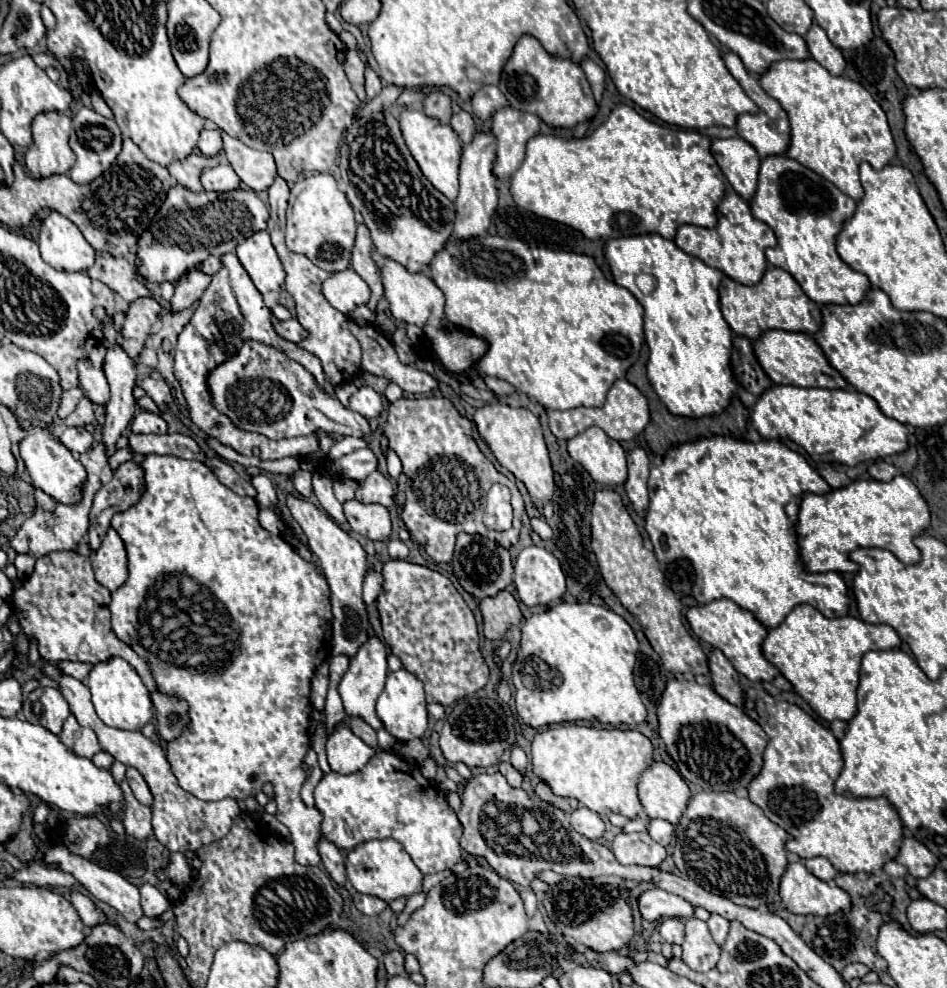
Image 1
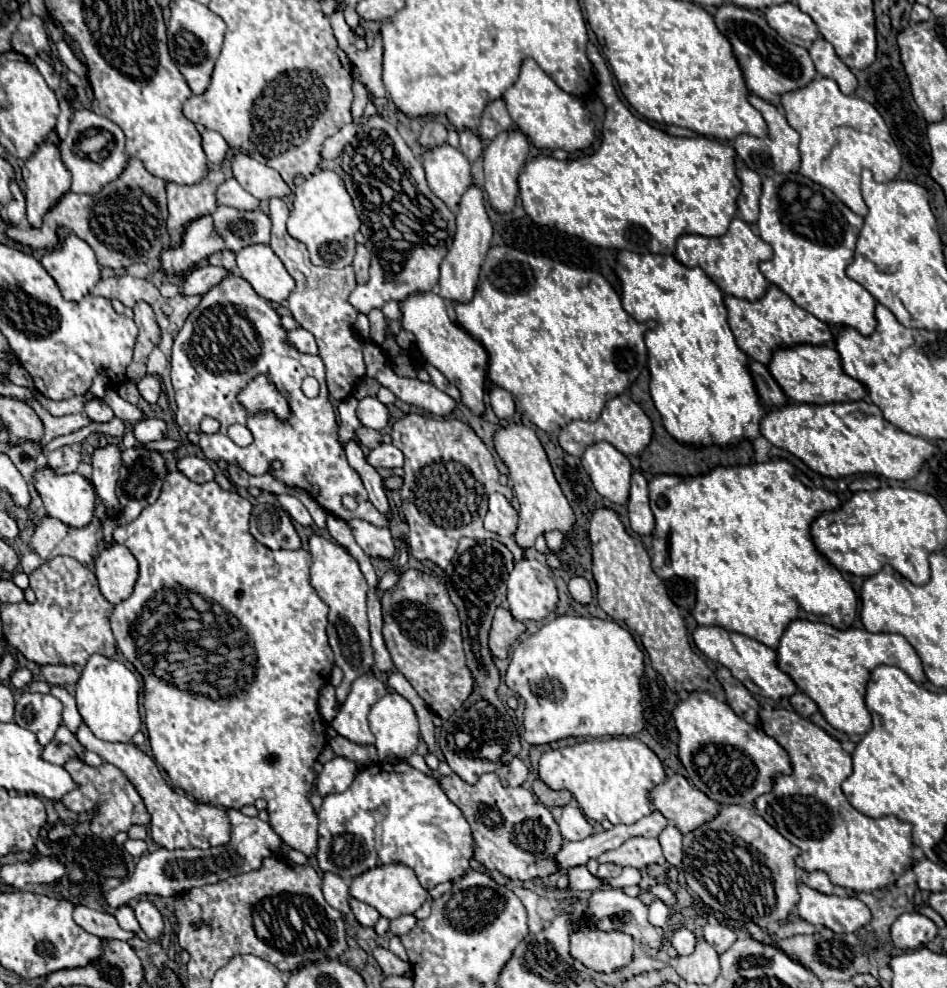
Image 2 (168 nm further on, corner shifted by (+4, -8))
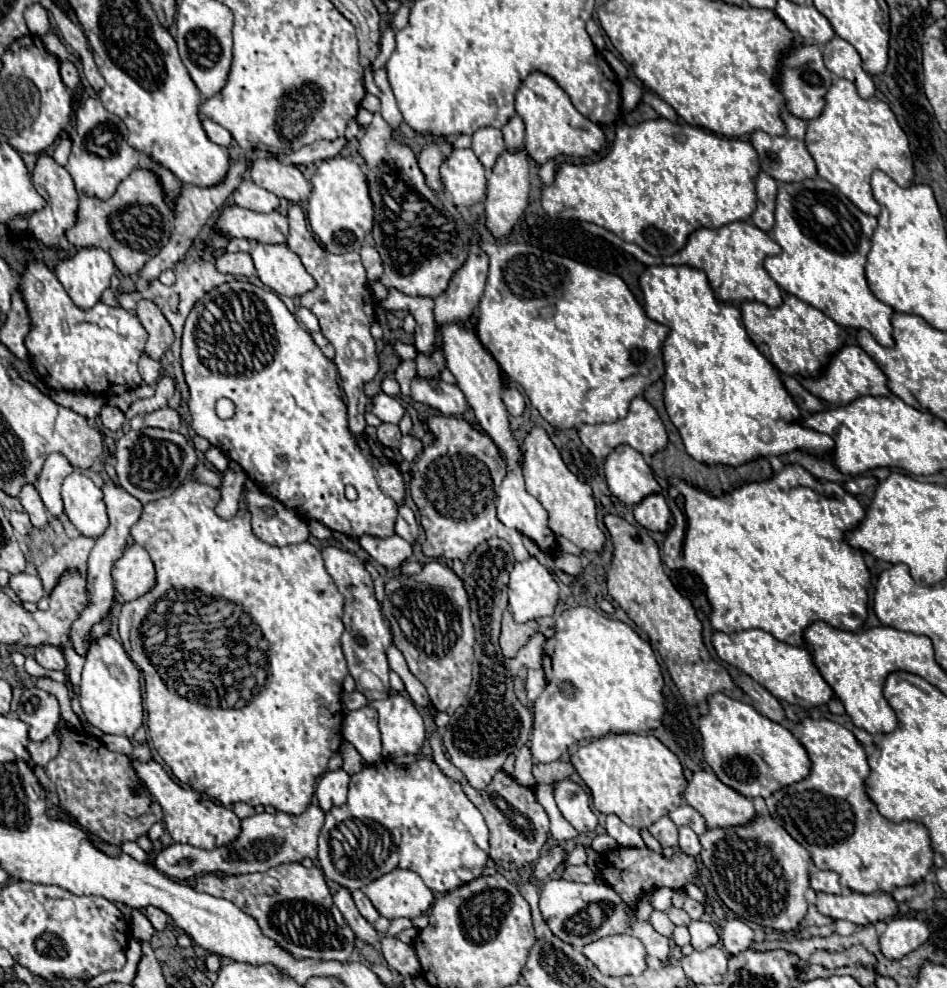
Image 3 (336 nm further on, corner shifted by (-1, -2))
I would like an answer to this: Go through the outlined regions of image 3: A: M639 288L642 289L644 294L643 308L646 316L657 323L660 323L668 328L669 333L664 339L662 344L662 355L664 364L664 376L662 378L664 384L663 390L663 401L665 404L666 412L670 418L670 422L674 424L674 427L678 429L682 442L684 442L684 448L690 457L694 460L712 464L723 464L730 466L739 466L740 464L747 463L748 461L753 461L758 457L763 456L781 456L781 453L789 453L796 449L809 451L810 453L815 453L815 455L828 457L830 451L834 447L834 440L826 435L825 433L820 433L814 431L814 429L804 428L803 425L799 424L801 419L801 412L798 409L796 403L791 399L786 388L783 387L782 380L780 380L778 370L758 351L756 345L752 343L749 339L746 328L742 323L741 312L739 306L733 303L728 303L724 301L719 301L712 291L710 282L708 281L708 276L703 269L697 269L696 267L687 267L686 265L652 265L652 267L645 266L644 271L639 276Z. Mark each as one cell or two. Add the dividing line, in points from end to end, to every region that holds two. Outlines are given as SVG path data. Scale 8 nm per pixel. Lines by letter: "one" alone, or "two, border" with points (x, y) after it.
A: one

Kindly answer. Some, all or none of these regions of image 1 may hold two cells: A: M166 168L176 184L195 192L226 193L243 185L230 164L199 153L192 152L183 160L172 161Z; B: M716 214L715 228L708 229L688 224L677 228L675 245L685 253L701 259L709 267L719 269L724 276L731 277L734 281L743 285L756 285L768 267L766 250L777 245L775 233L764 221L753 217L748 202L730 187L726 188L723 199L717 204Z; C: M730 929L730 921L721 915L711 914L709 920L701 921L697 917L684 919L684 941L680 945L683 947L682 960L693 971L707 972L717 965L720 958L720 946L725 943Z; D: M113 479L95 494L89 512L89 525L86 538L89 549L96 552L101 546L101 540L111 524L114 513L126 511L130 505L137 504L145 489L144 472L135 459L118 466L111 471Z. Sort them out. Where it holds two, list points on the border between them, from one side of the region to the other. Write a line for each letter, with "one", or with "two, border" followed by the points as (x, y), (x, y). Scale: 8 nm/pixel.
A: two, border (220, 162), (214, 165), (206, 165), (199, 172), (199, 182), (204, 189)
B: one
C: two, border (706, 921), (710, 935), (720, 945)
D: one

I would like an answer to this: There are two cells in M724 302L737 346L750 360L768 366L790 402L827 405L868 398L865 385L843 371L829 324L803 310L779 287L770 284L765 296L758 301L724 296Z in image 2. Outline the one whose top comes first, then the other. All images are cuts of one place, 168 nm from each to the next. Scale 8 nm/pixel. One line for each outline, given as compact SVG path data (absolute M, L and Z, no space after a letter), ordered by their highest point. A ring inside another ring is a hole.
M770 284L765 296L758 301L724 296L724 302L728 312L728 323L737 346L750 357L750 360L763 365L769 365L773 352L777 349L786 349L795 345L835 344L833 331L828 323L803 310L775 285Z
M834 344L795 345L795 347L777 349L773 352L768 369L790 402L827 405L828 403L862 401L868 398L865 385L843 371L841 356Z

